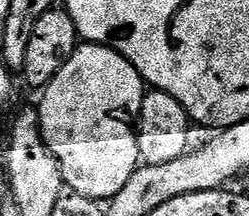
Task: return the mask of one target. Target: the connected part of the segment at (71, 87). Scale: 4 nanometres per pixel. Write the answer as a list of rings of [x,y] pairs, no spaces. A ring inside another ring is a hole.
[[[94,42],[78,45],[40,95],[41,135],[61,169],[61,181],[81,196],[111,200],[139,169],[135,120],[140,119],[147,83],[119,52]]]

